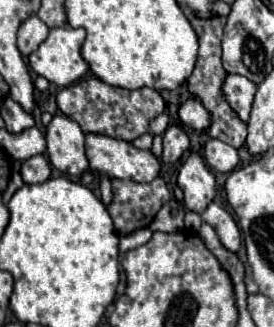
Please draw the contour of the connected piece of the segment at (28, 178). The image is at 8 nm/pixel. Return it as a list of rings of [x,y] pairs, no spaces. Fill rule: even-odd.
[[[35,155],[21,163],[21,177],[25,183],[43,183],[51,175],[51,167],[43,155]]]

